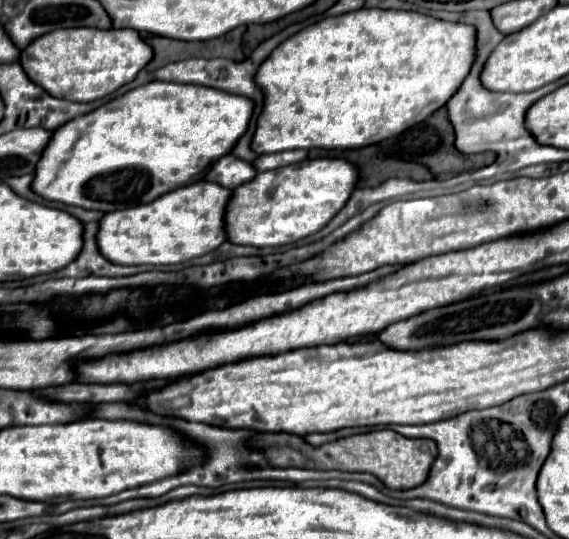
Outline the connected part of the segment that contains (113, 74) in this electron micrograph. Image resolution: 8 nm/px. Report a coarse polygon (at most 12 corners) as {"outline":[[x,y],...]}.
{"outline":[[76,27],[30,43],[30,81],[90,103],[154,51],[134,29]]}

